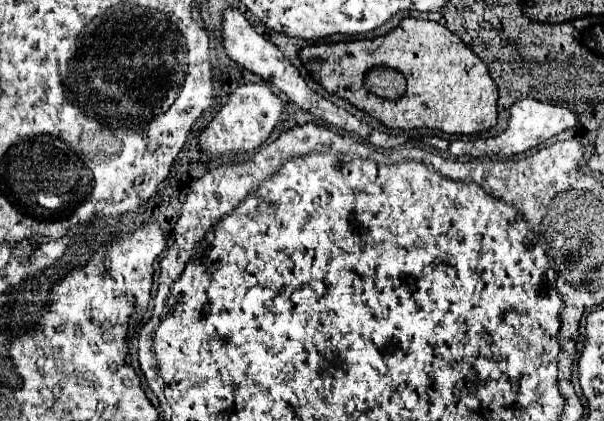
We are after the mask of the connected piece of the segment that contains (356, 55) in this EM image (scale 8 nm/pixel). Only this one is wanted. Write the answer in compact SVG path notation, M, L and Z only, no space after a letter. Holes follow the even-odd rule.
M407 18L393 32L375 40L315 44L299 52L311 76L331 94L349 100L369 112L381 124L399 130L437 128L447 134L479 134L497 124L499 88L489 68L465 42L439 22ZM373 66L389 66L405 74L407 94L399 100L383 100L365 88L365 74Z

